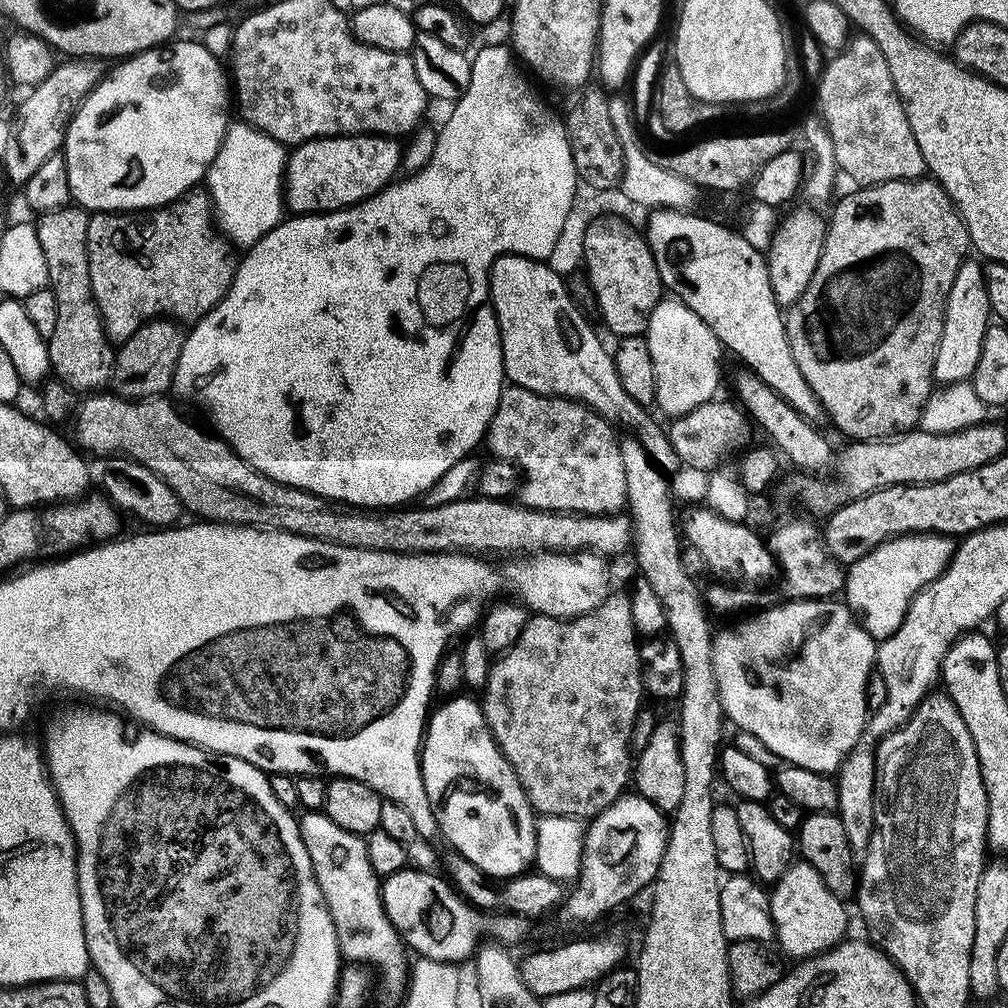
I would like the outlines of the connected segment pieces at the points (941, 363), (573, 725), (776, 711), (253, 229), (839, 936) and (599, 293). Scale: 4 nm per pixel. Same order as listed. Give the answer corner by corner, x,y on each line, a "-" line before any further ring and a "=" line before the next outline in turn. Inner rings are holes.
973,258
965,259
955,275
954,286
948,295
947,310
944,313
942,338
935,354
933,379
940,384
963,383
976,372
978,358
981,357
982,342
992,318
988,298
987,283
983,265
=
612,594
595,612
587,612
584,616
561,618
559,616
533,615
529,619
528,625
522,630
516,645
508,649
493,663
488,684
482,689
484,716
492,728
492,737
496,739
500,753
506,757
508,764
516,772
516,777
520,779
520,784
524,788
525,794
528,795
528,800
541,817
570,816
584,822
589,818
599,816
616,799
625,795
627,788
624,787
627,784
629,787
634,776
632,736
634,740
638,732
638,721
641,719
640,707
644,704
644,696
646,697
642,652
640,656
640,648
636,645
636,639
638,639
638,633
632,613
631,599
627,595
616,596
616,594
=
829,598
827,600
794,600
789,599
788,604
780,604
777,608
768,608
765,612
757,611
755,614
757,616
749,615
747,618
749,620
744,620
741,624
736,624
733,628
728,628
725,632
717,631
714,636
714,641
712,644
712,653
714,654
714,664
716,666
716,677
718,678
720,686
720,697
723,700
724,706
724,715
729,721
732,720
741,728
744,732
749,732
756,740
761,740
770,751
773,752
776,756
781,756
784,759
784,762
787,762
789,765
805,768
806,770
814,770
815,772
823,772
825,774
832,774
839,769
840,765
844,763
844,759
848,757
849,754
854,750
856,743
860,741
860,735
864,732
864,726
868,723
868,717
870,715
870,707
868,708
868,675
873,675
874,665
876,662
876,650
878,647
877,641
872,639
872,636
865,630
864,625
860,623
859,619
854,615
851,608
848,607
847,603
841,602
836,598
=
243,122
229,123
222,146
208,167
206,192
212,198
214,220
233,245
256,244
286,216
286,148
=
794,862
784,871
782,878
775,881
770,892
772,921
776,927
775,943
785,957
793,956
799,962
827,952
835,944
845,939
848,928
848,912
845,901
836,895
822,882
822,874
814,866
803,862
=
612,214
605,215
599,220
593,221
586,231
583,256
584,272
588,274
590,286
607,328
621,339
645,335
648,330
649,316
664,294
661,274
645,235
618,217
612,216

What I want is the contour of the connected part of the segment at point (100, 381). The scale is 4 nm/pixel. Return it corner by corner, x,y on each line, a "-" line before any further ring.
79,206
59,208
43,213
35,221
38,242
42,245
42,254
46,258
48,287
54,298
58,298
58,322
54,334
47,341
51,375
70,386
77,394
95,394
107,389
112,382
112,363
116,361
113,341
108,339
96,299
90,286
90,262
88,261
88,222
90,216

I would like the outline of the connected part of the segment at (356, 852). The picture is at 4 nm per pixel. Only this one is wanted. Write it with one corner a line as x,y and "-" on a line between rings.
308,810
299,817
298,823
302,842
310,854
312,869
316,875
324,900
332,914
332,924
336,927
336,937
340,942
340,954
345,961
374,966
380,971
378,976
378,992
388,1000
399,1001
405,994
406,981
409,979
410,960
404,957
406,945
396,932
386,910
382,895
382,880
377,876
374,866
370,866
368,857
368,841
358,834
350,834
350,830
342,830
342,826
324,815
320,810

